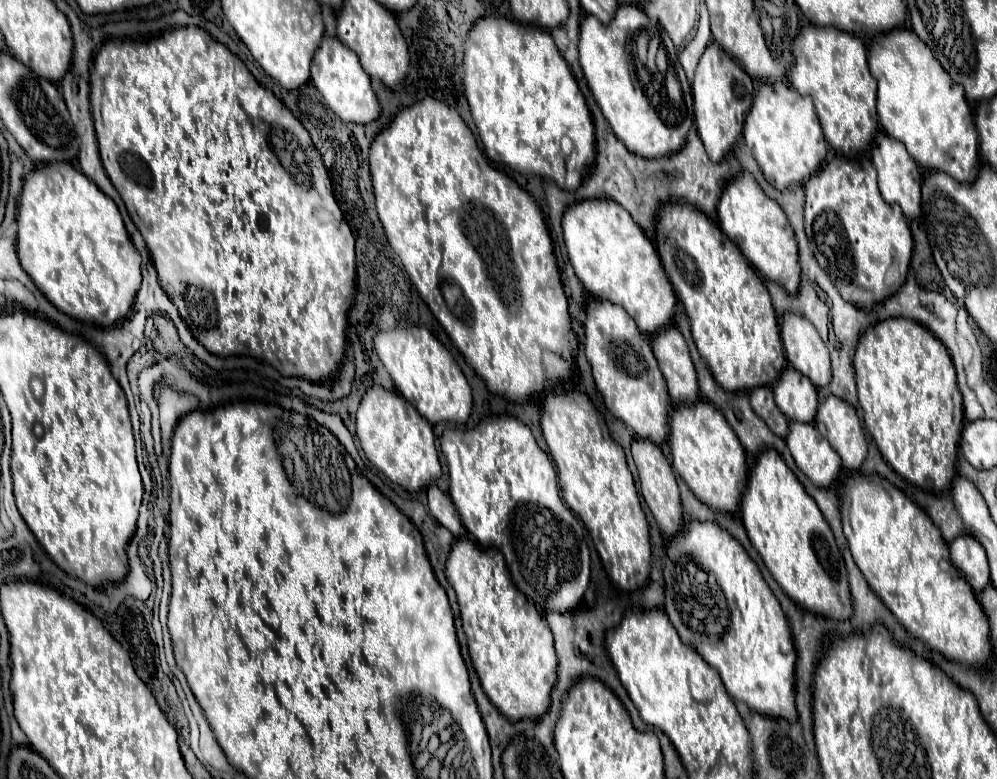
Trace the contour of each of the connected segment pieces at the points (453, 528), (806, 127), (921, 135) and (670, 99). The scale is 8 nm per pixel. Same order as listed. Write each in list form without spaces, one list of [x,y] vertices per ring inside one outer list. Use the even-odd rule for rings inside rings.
[[[436,485],[428,487],[428,509],[430,509],[430,515],[442,527],[446,527],[454,537],[460,535],[462,531],[460,517],[456,515],[456,509],[452,507],[452,501],[448,499],[448,495],[444,495]]]
[[[780,81],[764,83],[758,89],[752,109],[746,115],[744,141],[758,161],[766,181],[778,191],[808,179],[828,153],[828,143],[822,135],[812,99],[802,97],[796,89]]]
[[[896,29],[880,35],[870,49],[868,65],[874,79],[878,81],[876,109],[884,133],[904,143],[904,147],[920,167],[930,171],[944,171],[960,183],[974,183],[978,171],[978,135],[972,111],[964,99],[964,91],[960,91],[960,85],[948,79],[948,73],[940,67],[940,63],[936,63],[932,51],[928,51],[924,43],[920,43],[918,35],[914,35],[914,31],[910,29]]]
[[[620,5],[614,18],[608,25],[602,25],[596,17],[588,15],[580,27],[580,65],[586,75],[588,87],[600,105],[606,121],[610,123],[614,135],[624,143],[624,147],[638,155],[638,157],[664,157],[680,151],[686,141],[686,135],[693,125],[693,97],[691,86],[680,63],[674,53],[668,53],[668,69],[660,73],[660,95],[642,95],[636,93],[630,77],[627,52],[622,29],[626,32],[634,31],[630,25],[630,13],[620,11]],[[676,79],[676,83],[672,83]],[[652,103],[652,105],[650,105]]]

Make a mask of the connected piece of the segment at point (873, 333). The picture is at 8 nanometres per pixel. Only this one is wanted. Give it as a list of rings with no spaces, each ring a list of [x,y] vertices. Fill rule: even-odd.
[[[884,319],[860,337],[854,355],[854,369],[858,401],[864,411],[864,425],[876,441],[886,463],[900,477],[928,493],[950,491],[956,475],[956,449],[964,423],[964,405],[956,383],[956,369],[940,339],[912,319]]]

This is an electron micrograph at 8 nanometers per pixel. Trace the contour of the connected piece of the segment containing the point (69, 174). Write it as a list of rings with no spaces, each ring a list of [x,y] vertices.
[[[46,163],[24,179],[24,195],[18,207],[18,259],[22,269],[30,275],[42,295],[64,315],[94,323],[98,327],[112,327],[124,319],[140,287],[140,253],[130,241],[118,207],[104,195],[96,183],[74,169],[70,163]]]

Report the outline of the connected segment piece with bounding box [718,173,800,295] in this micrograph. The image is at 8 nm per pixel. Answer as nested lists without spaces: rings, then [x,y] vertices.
[[[750,173],[738,175],[732,183],[728,183],[728,187],[724,187],[724,195],[718,203],[718,225],[764,279],[778,283],[788,295],[798,293],[800,263],[794,231],[782,207],[764,195]]]

